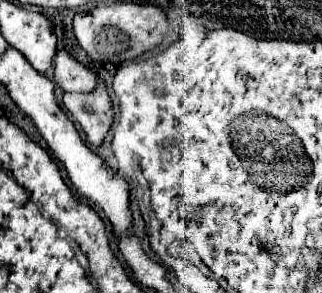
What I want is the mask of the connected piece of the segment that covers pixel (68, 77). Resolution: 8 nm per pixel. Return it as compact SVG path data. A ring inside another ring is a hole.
M65 50L57 52L53 70L55 70L55 80L61 84L65 92L87 92L87 90L93 90L97 84L97 74L85 68Z

